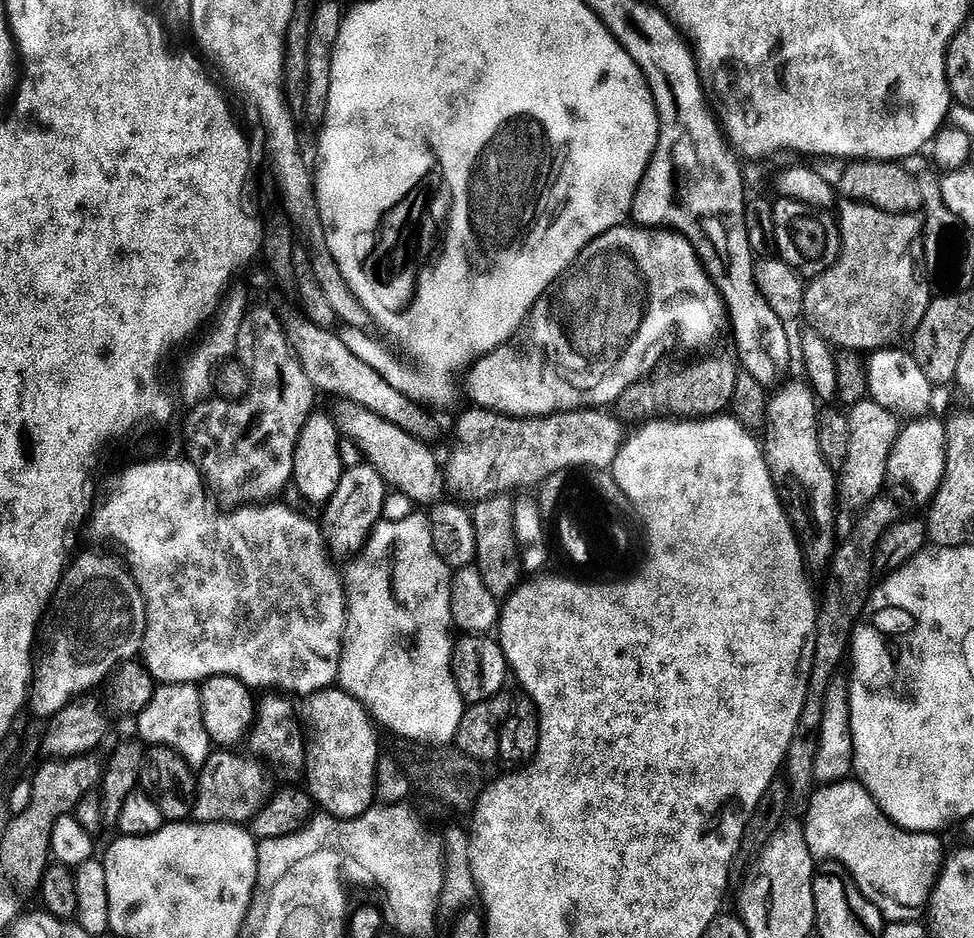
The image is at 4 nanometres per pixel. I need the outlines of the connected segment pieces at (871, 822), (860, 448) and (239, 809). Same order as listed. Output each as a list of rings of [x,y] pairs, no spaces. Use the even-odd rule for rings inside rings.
[[[849,778],[841,781],[840,783],[830,784],[827,786],[820,786],[815,789],[815,795],[810,800],[810,807],[808,810],[808,825],[803,825],[804,836],[808,842],[808,847],[813,856],[821,858],[825,856],[828,860],[837,860],[840,864],[845,864],[848,867],[848,872],[853,876],[853,881],[858,884],[863,880],[872,881],[872,888],[875,885],[880,885],[880,894],[883,896],[888,892],[893,894],[892,902],[895,905],[901,904],[904,908],[920,908],[929,903],[932,898],[932,889],[936,887],[936,881],[940,878],[940,869],[944,867],[946,859],[946,851],[944,852],[944,844],[939,839],[941,838],[935,832],[909,832],[907,828],[901,828],[899,824],[888,819],[888,813],[880,807],[880,803],[872,796],[871,792],[864,787],[863,784],[857,782],[855,779]]]
[[[871,398],[864,399],[859,405],[853,407],[848,414],[849,420],[853,425],[855,432],[852,440],[852,450],[854,457],[849,461],[848,467],[838,478],[838,492],[841,497],[844,496],[852,504],[860,505],[860,508],[870,505],[871,502],[881,497],[881,492],[884,484],[887,485],[887,470],[889,454],[896,444],[896,439],[899,436],[900,422],[893,417],[895,416],[891,409],[885,408]]]
[[[213,751],[204,763],[204,767],[199,769],[196,782],[196,803],[192,806],[191,815],[195,823],[247,825],[267,806],[273,795],[274,788],[268,785],[269,773],[253,759],[246,760],[235,756],[232,752],[235,751]]]

